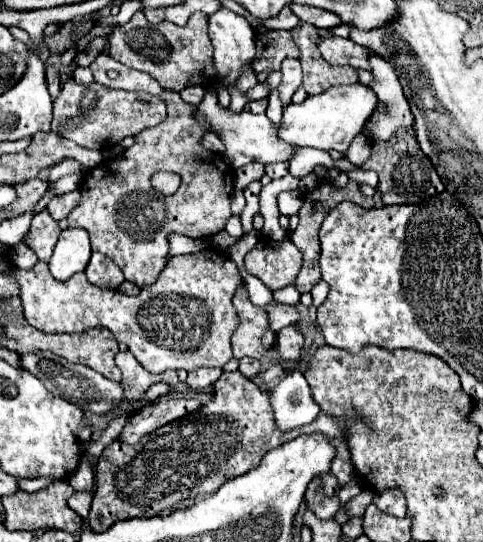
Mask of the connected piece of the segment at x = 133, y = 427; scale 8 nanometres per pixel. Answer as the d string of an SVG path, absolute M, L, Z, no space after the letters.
M169 398L159 404L147 404L135 416L129 418L119 440L127 442L127 444L137 444L145 434L155 432L157 428L161 428L173 420L179 420L181 416L193 414L201 406L203 406L203 402L199 402L195 398Z

